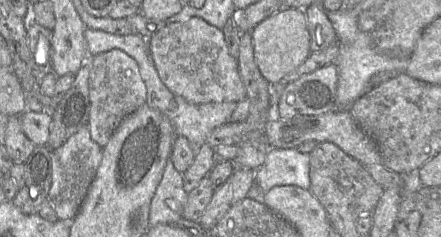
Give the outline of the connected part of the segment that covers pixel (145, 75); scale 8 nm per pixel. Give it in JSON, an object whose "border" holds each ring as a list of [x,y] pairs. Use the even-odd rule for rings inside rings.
{"border":[[[86,28],[84,32],[89,57],[107,52],[112,49],[120,49],[131,56],[137,63],[140,75],[146,86],[146,104],[160,111],[171,123],[176,136],[187,138],[193,147],[194,156],[200,147],[206,143],[208,135],[216,128],[230,122],[237,103],[235,102],[209,102],[194,104],[181,96],[173,94],[161,81],[148,52],[148,39],[138,34],[117,35],[101,30]]]}

